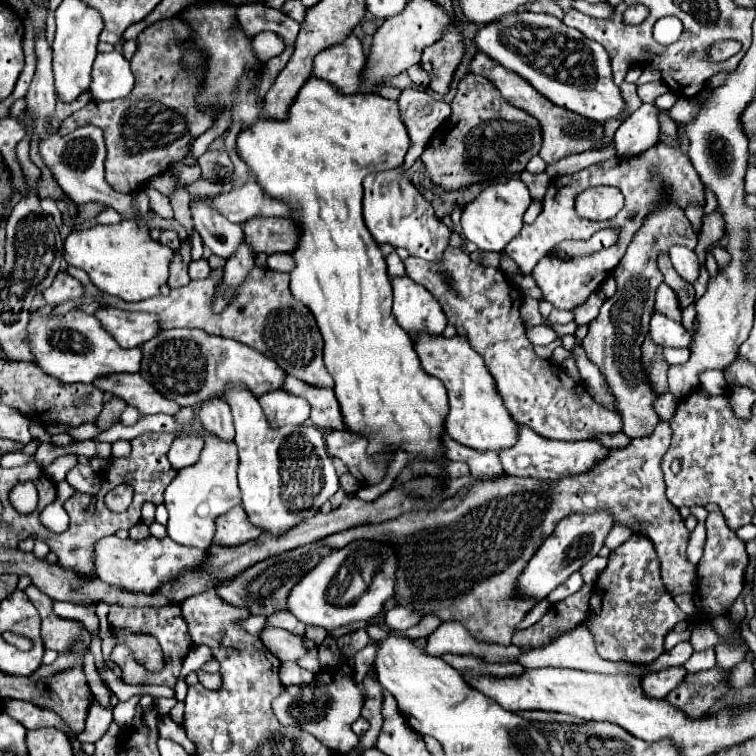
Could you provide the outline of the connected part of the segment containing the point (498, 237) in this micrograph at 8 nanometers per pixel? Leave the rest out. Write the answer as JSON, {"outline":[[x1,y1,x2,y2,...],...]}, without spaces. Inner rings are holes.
{"outline":[[510,178,506,182,494,182,482,192,478,198,474,198,464,210,462,210,462,232,466,236,466,240,470,240,472,244,476,244,480,250,488,250,488,252,502,252,506,248,506,244,518,236,520,228,522,228,522,216,526,212,526,208,530,206,532,196,528,186,518,178]]}

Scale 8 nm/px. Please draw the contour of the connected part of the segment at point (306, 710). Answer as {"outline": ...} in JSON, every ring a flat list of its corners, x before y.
{"outline":[[344,676,342,680,332,680,332,684,290,684,284,686,280,696,272,702,272,710,280,724,284,726,300,726,302,730,314,734,326,748,338,752,350,752,358,744,358,736,352,732,352,722,360,718,360,710,364,704,362,692,356,688,352,676]]}

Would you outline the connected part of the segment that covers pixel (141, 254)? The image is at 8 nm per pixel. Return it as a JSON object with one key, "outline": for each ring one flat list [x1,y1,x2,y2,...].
{"outline":[[132,218,118,224,96,224,72,230,64,242,64,260,70,266,82,268,96,288,126,302,140,302,156,296,158,288,168,280,172,256,172,248,158,244,158,240,150,236,150,226,146,222]]}

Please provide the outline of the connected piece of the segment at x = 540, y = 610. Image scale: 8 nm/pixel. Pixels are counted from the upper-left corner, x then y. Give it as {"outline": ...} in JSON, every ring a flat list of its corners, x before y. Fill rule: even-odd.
{"outline":[[542,600,542,602,538,602,528,614,526,614,526,618,520,622,520,626,518,626,518,630,522,630,522,628,528,628,528,626,532,626,532,624,536,624,546,612,548,612,548,608,550,608,550,602,548,600]]}

